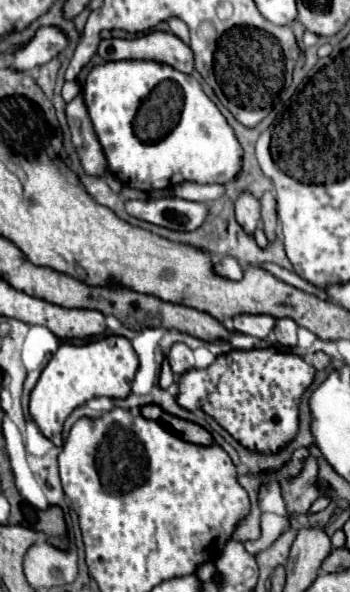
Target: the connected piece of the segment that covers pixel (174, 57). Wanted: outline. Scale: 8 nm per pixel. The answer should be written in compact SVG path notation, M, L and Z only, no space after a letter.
M152 31L134 39L104 39L100 41L98 55L104 61L154 59L188 75L194 71L192 49L180 37L168 31Z

